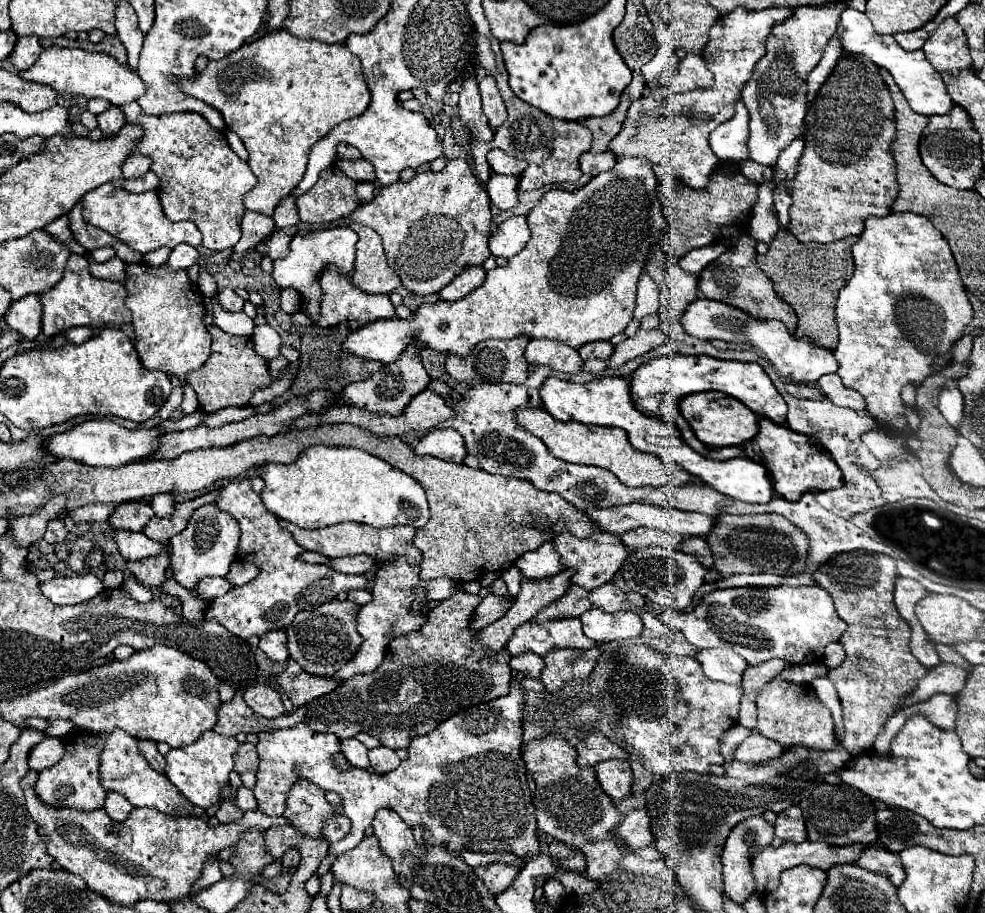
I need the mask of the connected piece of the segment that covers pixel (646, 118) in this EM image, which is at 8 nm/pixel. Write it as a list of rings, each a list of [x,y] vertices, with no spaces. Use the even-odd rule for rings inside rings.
[[[780,6],[780,8],[768,8],[763,11],[742,10],[736,8],[732,14],[722,16],[722,22],[716,22],[710,28],[710,40],[706,44],[706,48],[702,50],[702,58],[708,62],[710,72],[714,74],[714,90],[694,90],[694,92],[686,92],[686,94],[674,94],[674,102],[672,102],[672,94],[670,96],[660,96],[660,92],[650,92],[638,100],[634,100],[628,108],[628,116],[622,122],[622,130],[616,138],[610,140],[608,150],[612,154],[616,154],[618,158],[628,158],[628,156],[644,156],[652,162],[652,172],[658,178],[658,182],[666,188],[666,190],[676,190],[678,184],[686,186],[686,188],[704,188],[708,184],[710,174],[716,168],[716,156],[712,154],[712,150],[704,150],[710,148],[708,146],[708,134],[722,122],[730,120],[734,116],[734,104],[740,100],[744,82],[752,78],[754,66],[756,62],[766,54],[766,38],[772,32],[772,28],[776,24],[786,22],[786,18],[790,18],[790,14],[794,14],[792,6]]]

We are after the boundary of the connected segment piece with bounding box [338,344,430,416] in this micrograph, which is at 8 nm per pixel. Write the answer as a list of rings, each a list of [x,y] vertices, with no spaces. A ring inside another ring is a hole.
[[[412,344],[412,346],[406,348],[406,352],[404,352],[394,364],[386,364],[380,372],[372,374],[370,378],[346,386],[346,388],[340,392],[338,398],[340,398],[342,402],[350,404],[350,406],[364,408],[364,410],[374,412],[374,414],[400,416],[400,414],[404,412],[406,404],[408,404],[416,394],[420,394],[422,390],[428,388],[428,382],[430,382],[430,376],[426,374],[424,366],[420,364],[418,348]]]

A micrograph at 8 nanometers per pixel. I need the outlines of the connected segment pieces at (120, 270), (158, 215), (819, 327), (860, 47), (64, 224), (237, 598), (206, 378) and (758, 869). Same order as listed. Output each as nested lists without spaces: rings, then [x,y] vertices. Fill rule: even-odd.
[[[86,256],[88,262],[90,262],[90,272],[98,278],[106,278],[106,280],[118,280],[118,282],[124,282],[126,280],[126,262],[122,262],[118,256],[110,258],[108,262],[94,262],[90,256]]]
[[[106,182],[94,190],[90,190],[84,200],[84,220],[90,222],[92,226],[98,226],[112,236],[116,236],[120,242],[128,244],[132,250],[146,254],[156,248],[174,248],[180,242],[186,242],[190,246],[198,246],[202,242],[202,234],[198,232],[194,222],[170,222],[160,206],[158,194],[156,192],[142,192],[142,194],[132,194],[126,190],[120,190],[118,186]]]
[[[778,230],[774,240],[768,244],[766,254],[758,254],[758,266],[772,280],[776,294],[790,304],[798,316],[796,336],[808,338],[812,344],[834,350],[838,346],[838,328],[836,328],[836,298],[842,286],[854,274],[852,262],[852,244],[856,236],[848,236],[844,240],[832,244],[816,244],[816,242],[798,242],[788,230]]]
[[[844,8],[842,14],[840,14],[840,20],[844,24],[844,34],[842,34],[844,50],[852,52],[852,54],[866,56],[876,66],[886,68],[892,74],[898,88],[902,90],[902,94],[906,96],[912,110],[916,110],[918,114],[924,114],[924,116],[948,114],[952,110],[954,102],[952,102],[952,98],[950,98],[950,94],[948,94],[948,90],[942,82],[942,76],[930,66],[930,62],[926,60],[922,50],[906,52],[896,44],[896,40],[892,36],[876,34],[874,28],[872,28],[872,22],[866,18],[866,14],[858,12],[854,8]]]
[[[62,216],[62,218],[58,218],[58,220],[50,222],[50,224],[46,224],[46,232],[50,232],[54,238],[66,242],[66,244],[70,246],[72,252],[76,252],[76,254],[84,254],[84,248],[74,240],[74,236],[72,236],[72,232],[70,232],[68,216]]]
[[[242,478],[232,480],[220,488],[218,506],[226,510],[230,516],[238,520],[240,526],[240,544],[237,557],[246,562],[254,562],[260,566],[260,574],[248,582],[246,586],[232,588],[226,596],[214,598],[204,618],[218,620],[228,632],[234,636],[248,640],[250,636],[262,636],[266,630],[282,630],[286,628],[294,616],[302,610],[314,610],[324,602],[336,598],[340,590],[356,590],[366,588],[368,580],[364,576],[342,574],[324,564],[306,564],[298,556],[304,552],[292,538],[288,530],[278,524],[278,518],[266,510],[260,500],[260,492],[264,488],[262,478]]]
[[[210,326],[208,332],[212,336],[212,352],[204,366],[196,372],[190,372],[186,378],[186,382],[198,394],[200,410],[212,414],[228,406],[246,406],[258,388],[266,388],[272,382],[266,360],[254,352],[250,338],[230,336],[218,326]]]
[[[802,842],[802,844],[782,844],[780,848],[764,848],[760,852],[760,856],[752,862],[752,872],[756,876],[756,886],[758,886],[758,892],[768,892],[768,890],[774,890],[778,886],[778,880],[780,880],[780,872],[786,870],[786,868],[794,868],[794,866],[800,866],[800,864],[808,864],[808,866],[814,866],[814,868],[822,868],[822,870],[830,870],[832,866],[838,866],[838,864],[850,864],[850,862],[856,862],[860,858],[860,854],[864,852],[866,844],[854,844],[854,846],[830,846],[826,842]]]

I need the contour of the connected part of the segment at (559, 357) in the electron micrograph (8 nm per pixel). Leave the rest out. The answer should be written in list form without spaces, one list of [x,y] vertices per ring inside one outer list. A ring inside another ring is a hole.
[[[530,340],[524,358],[528,364],[548,366],[552,370],[568,372],[568,374],[580,372],[584,364],[574,348],[556,340]]]

